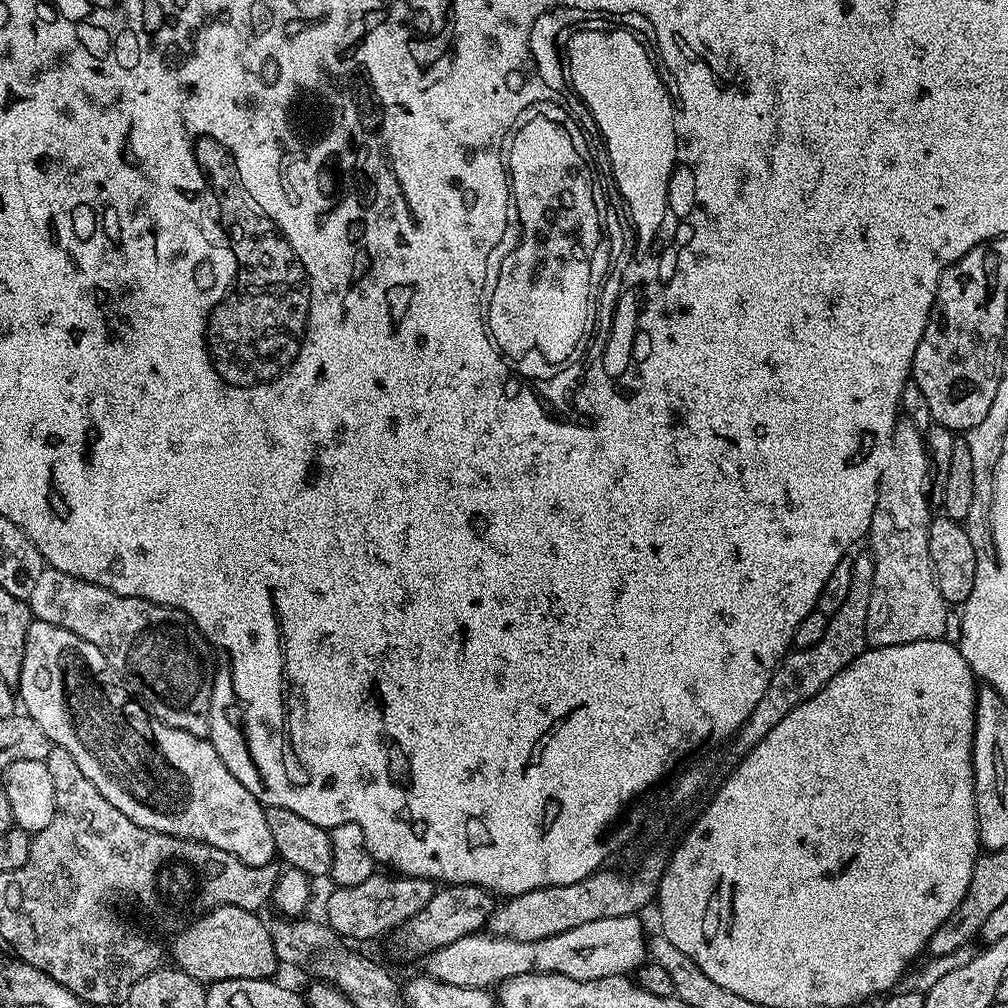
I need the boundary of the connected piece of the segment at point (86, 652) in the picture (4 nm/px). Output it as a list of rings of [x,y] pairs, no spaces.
[[[33,619],[26,630],[19,703],[27,716],[42,726],[42,734],[46,734],[55,747],[67,750],[70,758],[78,762],[78,770],[98,786],[98,794],[102,794],[110,806],[118,806],[130,822],[138,822],[138,826],[143,828],[208,843],[252,867],[273,863],[278,853],[276,839],[274,834],[270,834],[266,822],[265,805],[254,798],[254,794],[250,794],[250,790],[246,790],[230,770],[226,770],[212,741],[154,719],[139,699],[128,700],[127,691],[129,689],[118,679],[114,666],[106,662],[98,646],[90,646],[86,638],[70,634],[70,630],[62,630],[62,626],[50,626],[50,622]]]

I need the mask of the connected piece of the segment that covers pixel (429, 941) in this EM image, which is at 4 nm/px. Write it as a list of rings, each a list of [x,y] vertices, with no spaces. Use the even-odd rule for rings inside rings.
[[[449,884],[433,891],[430,902],[394,932],[396,944],[408,956],[427,957],[435,948],[450,946],[463,936],[477,935],[487,925],[494,907],[493,893],[478,884]]]

